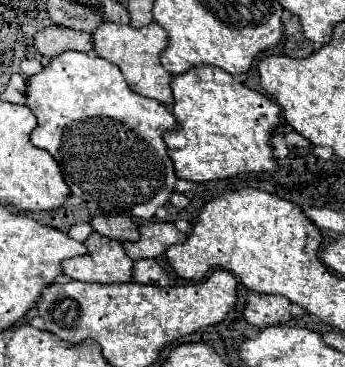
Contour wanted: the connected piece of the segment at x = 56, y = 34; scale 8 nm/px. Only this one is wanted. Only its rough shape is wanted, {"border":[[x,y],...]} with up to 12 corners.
{"border":[[47,26],[33,48],[51,58],[63,50],[93,50],[91,34]]}

